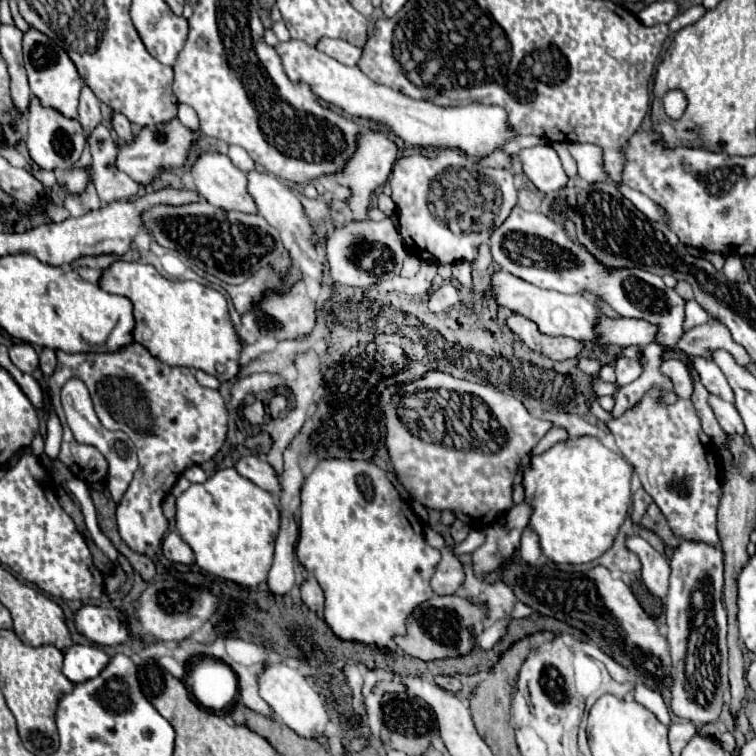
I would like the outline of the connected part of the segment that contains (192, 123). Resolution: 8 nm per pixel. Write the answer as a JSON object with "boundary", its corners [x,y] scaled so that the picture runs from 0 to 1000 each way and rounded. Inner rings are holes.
{"boundary":[[[237,139],[237,160],[250,168],[253,173],[261,173],[263,168],[263,157],[261,157],[261,149],[250,142],[250,139]]]}

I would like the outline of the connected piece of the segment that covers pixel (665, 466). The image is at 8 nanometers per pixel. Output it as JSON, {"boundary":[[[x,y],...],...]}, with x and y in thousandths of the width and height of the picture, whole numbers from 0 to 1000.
{"boundary":[[[882,475],[874,480],[874,493],[888,499],[890,515],[898,522],[896,533],[874,536],[869,522],[853,522],[835,544],[811,554],[790,530],[784,530],[782,546],[806,565],[819,599],[837,615],[848,642],[882,684],[888,702],[898,713],[919,713],[948,721],[951,708],[946,694],[954,652],[951,612],[925,581],[927,560],[911,528],[917,509],[909,483],[901,475]]]}

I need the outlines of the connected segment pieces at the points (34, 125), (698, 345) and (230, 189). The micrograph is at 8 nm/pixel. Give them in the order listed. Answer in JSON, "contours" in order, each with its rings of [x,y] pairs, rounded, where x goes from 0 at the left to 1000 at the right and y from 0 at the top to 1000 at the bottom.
{"contours":[[[[41,128],[33,155],[36,155],[33,189],[41,210],[54,224],[91,224],[107,208],[107,200],[112,194],[112,179],[102,157],[86,157],[86,152],[81,152],[78,147],[70,147],[70,142],[54,142],[54,134],[49,128]]],[[[940,422],[935,430],[925,430],[925,433],[917,433],[914,438],[909,438],[898,451],[896,451],[896,462],[903,464],[906,470],[935,470],[938,472],[938,464],[943,462],[962,462],[972,478],[983,485],[988,485],[993,480],[988,464],[975,456],[967,443],[964,443],[964,435],[959,430],[954,430],[951,425]]],[[[271,200],[261,208],[261,213],[253,221],[253,234],[258,239],[261,255],[274,263],[279,271],[292,274],[298,279],[321,279],[321,282],[337,282],[337,269],[327,255],[327,234],[321,226],[316,226],[306,210],[290,200]]]]}

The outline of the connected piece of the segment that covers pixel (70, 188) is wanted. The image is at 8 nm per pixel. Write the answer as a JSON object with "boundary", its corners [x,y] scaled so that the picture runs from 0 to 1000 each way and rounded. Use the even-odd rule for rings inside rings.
{"boundary":[[[107,224],[89,226],[86,242],[83,242],[89,255],[107,255],[112,250],[112,245],[115,245],[115,229],[112,226],[107,226]]]}

